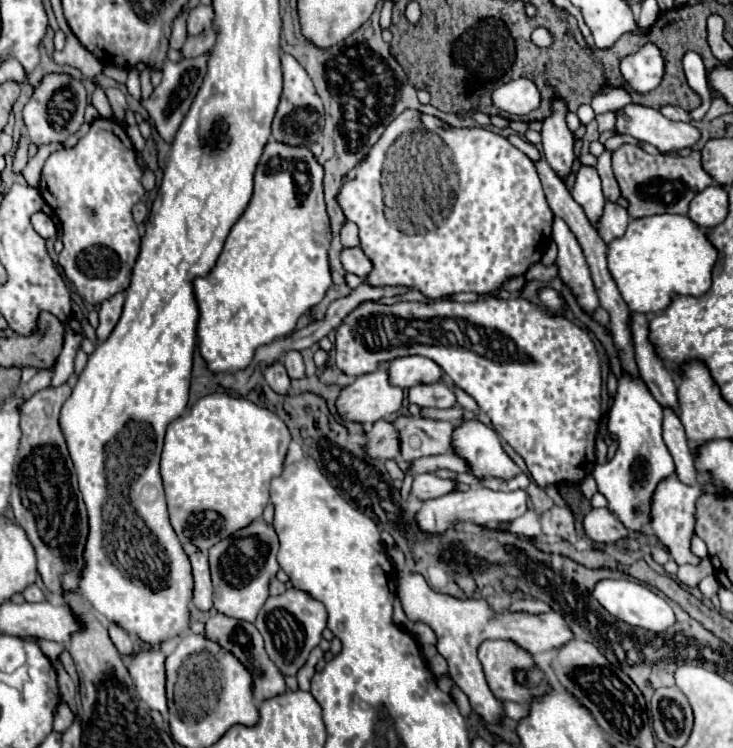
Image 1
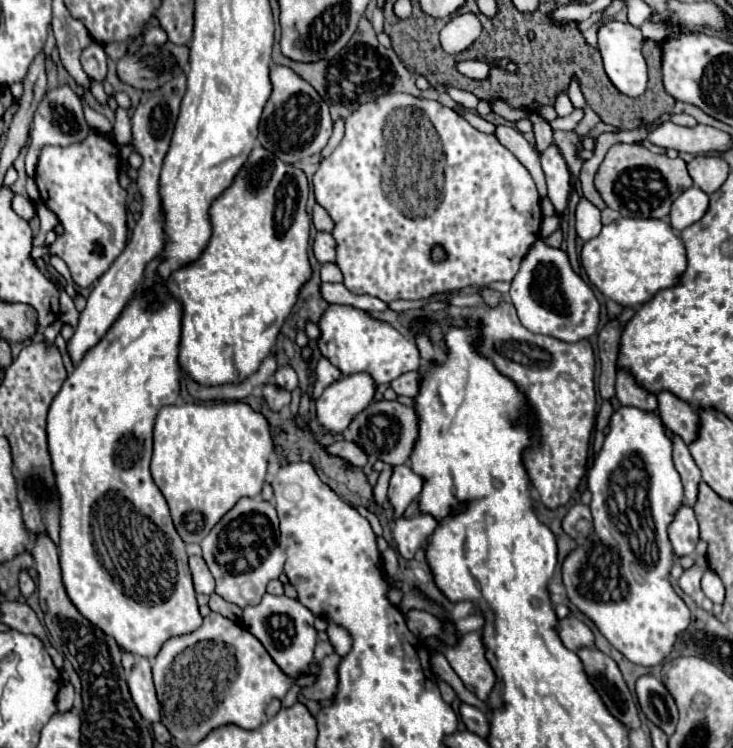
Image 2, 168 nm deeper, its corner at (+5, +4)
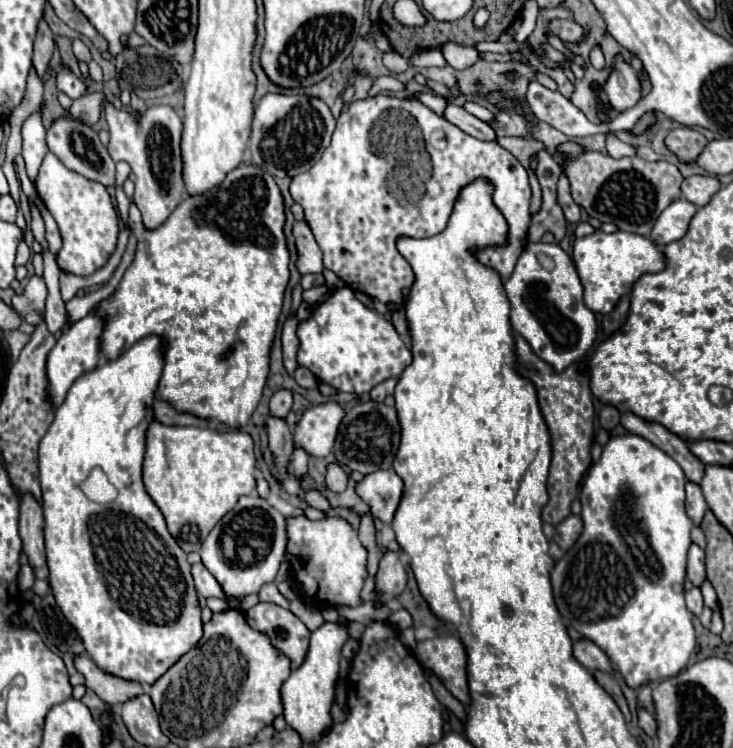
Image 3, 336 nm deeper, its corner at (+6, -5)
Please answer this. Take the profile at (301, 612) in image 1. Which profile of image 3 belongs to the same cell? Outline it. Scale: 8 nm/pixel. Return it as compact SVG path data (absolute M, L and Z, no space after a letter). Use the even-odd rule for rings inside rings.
M258 602L246 612L246 618L252 628L270 636L272 644L292 660L292 668L304 662L310 630L290 610L272 602Z

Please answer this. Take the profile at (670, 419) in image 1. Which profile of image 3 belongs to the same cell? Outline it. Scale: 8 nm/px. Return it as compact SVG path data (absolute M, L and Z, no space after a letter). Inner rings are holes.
M686 482L686 512L696 526L700 526L706 510L708 510L708 506L706 506L706 500L702 496L700 486L692 484L692 482Z

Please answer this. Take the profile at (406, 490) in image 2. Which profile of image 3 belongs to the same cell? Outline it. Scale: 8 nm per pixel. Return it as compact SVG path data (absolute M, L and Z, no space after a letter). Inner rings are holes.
M376 470L366 474L356 482L356 494L368 504L370 512L380 518L384 524L390 524L394 512L402 498L404 482L394 470Z

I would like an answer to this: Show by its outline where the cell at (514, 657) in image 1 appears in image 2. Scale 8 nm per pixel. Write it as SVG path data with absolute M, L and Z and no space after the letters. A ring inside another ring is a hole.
M481 631L465 633L457 647L439 645L437 639L427 639L427 645L437 647L447 657L447 661L451 663L451 667L469 691L473 691L483 701L489 699L489 693L493 691L497 677L485 657L485 641Z

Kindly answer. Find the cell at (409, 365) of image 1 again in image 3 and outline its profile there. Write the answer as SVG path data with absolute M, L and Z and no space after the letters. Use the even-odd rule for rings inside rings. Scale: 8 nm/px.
M350 286L336 288L332 294L316 304L310 318L298 324L298 366L308 368L318 382L330 384L340 392L366 394L386 378L398 378L412 362L410 348L400 340L392 322L376 310L364 306Z

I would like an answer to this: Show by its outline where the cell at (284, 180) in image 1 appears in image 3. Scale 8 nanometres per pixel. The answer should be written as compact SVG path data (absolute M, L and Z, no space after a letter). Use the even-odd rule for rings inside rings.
M240 164L218 188L196 196L186 194L168 220L154 230L143 225L141 212L132 200L133 181L127 179L123 189L131 199L129 224L138 244L134 260L116 290L92 308L96 316L104 320L100 354L106 360L116 360L146 336L162 338L164 372L156 396L168 402L176 412L218 420L234 430L244 428L266 384L270 346L290 278L290 254L282 230L284 200L274 178L262 168Z

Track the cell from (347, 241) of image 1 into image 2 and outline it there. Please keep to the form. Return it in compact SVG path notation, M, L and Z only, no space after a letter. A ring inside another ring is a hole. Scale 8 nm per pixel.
M315 205L315 207L313 207L311 219L313 219L313 225L317 227L317 231L333 233L333 219L329 217L329 213L327 213L325 209L321 209L321 205Z

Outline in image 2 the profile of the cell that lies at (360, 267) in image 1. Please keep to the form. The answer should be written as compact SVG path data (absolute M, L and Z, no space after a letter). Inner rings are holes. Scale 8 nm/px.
M317 233L313 251L315 251L315 257L319 263L335 263L337 261L337 243L333 241L331 233Z

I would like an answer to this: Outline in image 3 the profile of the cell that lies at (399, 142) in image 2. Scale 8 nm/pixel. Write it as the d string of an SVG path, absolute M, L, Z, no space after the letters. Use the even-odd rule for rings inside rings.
M378 94L374 98L354 100L338 116L338 126L332 134L330 146L324 150L320 160L308 170L292 178L290 194L304 208L304 218L324 254L324 266L340 276L346 286L356 292L364 292L380 302L404 302L406 288L412 286L414 274L408 262L396 250L398 236L426 238L442 232L450 218L452 206L462 186L470 184L474 178L488 178L494 184L494 204L506 216L510 226L510 242L504 248L486 248L478 252L482 264L500 272L506 280L516 260L522 254L526 244L526 232L530 224L530 184L528 172L524 166L498 142L476 140L470 134L464 134L460 128L446 122L442 116L426 108L416 100L400 100L394 96ZM442 130L446 138L444 148L436 148L432 142L434 132Z

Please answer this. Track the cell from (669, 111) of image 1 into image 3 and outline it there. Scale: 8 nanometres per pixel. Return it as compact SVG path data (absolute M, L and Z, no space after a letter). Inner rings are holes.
M680 126L668 132L664 144L682 164L694 164L700 156L700 150L704 150L704 146L708 144L708 140L698 130Z

